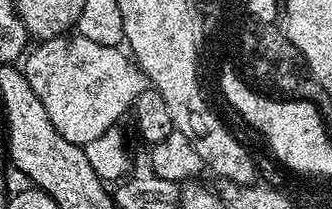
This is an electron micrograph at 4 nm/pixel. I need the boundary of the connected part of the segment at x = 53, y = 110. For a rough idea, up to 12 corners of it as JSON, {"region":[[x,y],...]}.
{"region":[[43,40],[22,69],[82,147],[146,87],[119,47]]}

